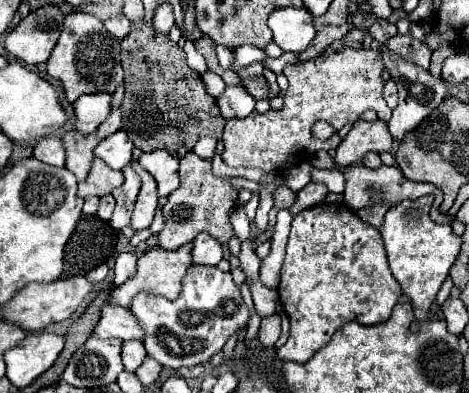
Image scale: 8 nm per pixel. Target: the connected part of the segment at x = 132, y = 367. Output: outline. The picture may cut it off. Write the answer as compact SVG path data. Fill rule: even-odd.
M135 339L135 341L125 341L123 343L121 357L123 357L123 365L125 365L127 371L137 371L137 367L143 363L147 353L145 353L143 343Z

